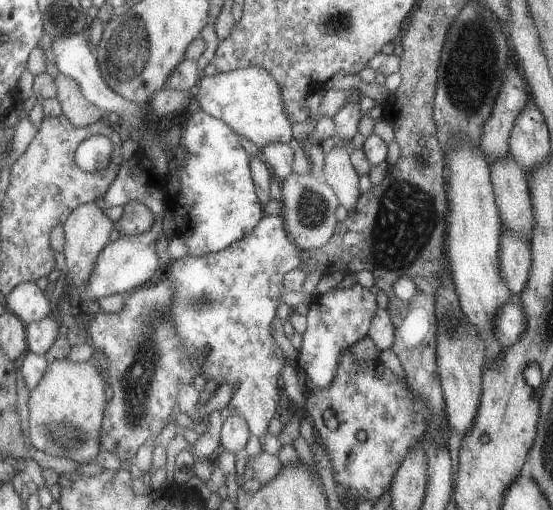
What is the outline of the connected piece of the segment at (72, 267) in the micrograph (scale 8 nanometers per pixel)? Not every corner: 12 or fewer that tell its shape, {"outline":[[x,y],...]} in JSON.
{"outline":[[95,202],[62,223],[67,279],[81,289],[112,222]]}

